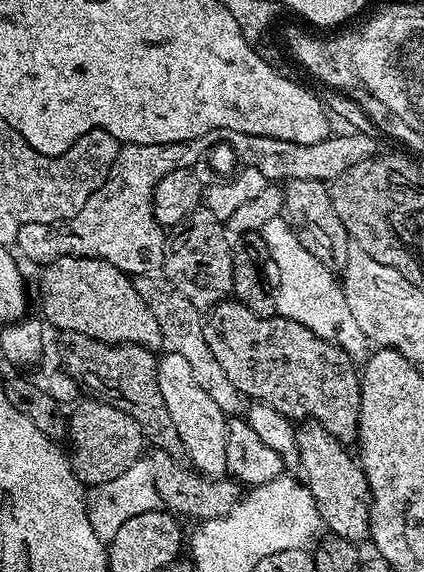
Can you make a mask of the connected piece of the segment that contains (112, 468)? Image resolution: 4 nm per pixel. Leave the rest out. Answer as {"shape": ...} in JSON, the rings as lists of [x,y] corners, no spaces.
{"shape":[[[96,398],[82,399],[72,412],[67,420],[67,441],[73,447],[73,473],[81,479],[82,484],[92,486],[111,482],[111,478],[123,474],[123,470],[127,470],[131,462],[142,459],[147,441],[139,422],[135,422],[131,414],[123,414],[123,410]]]}

